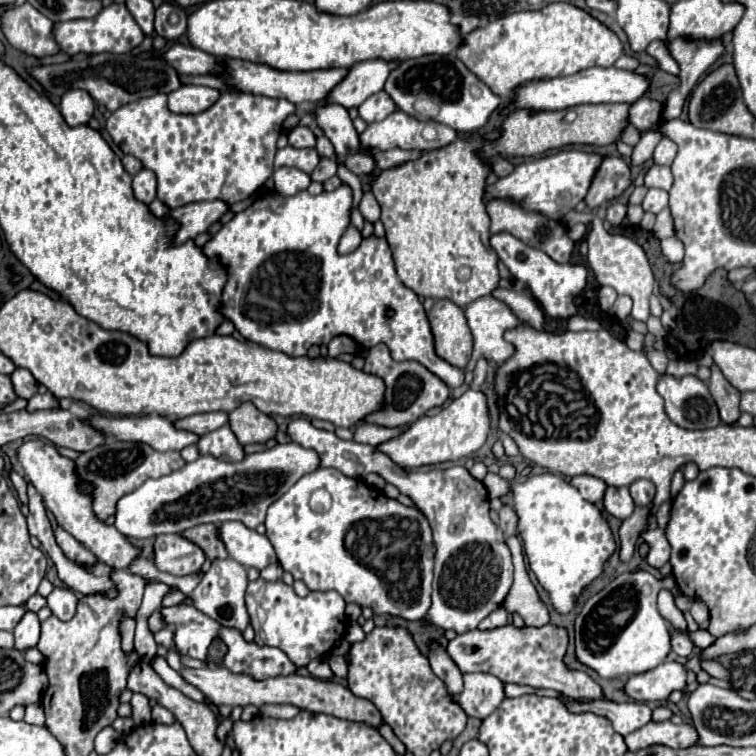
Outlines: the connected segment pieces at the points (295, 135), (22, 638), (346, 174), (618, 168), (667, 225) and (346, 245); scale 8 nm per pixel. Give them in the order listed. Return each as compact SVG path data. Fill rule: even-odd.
M296 126L288 134L288 140L290 140L290 146L294 148L316 148L316 136L306 126Z
M26 612L22 616L22 622L18 622L18 626L14 628L14 638L16 638L16 648L20 652L24 652L26 648L32 648L38 644L40 638L40 622L38 616L34 612Z
M339 158L337 165L337 175L343 183L346 183L351 187L353 193L353 206L358 208L363 196L361 178L359 176L356 176L353 172L350 172L344 166L343 161Z
M606 156L596 170L590 190L584 198L588 208L598 208L622 196L630 186L630 166L618 156Z
M664 208L658 216L656 216L656 224L654 224L654 230L652 230L658 238L668 238L668 236L674 236L674 224L672 224L672 216L670 216L670 210Z
M348 226L346 234L344 234L344 236L342 236L342 240L340 240L338 252L340 252L340 254L354 252L354 250L360 246L360 242L362 242L362 236L360 236L360 232L358 232L354 226Z

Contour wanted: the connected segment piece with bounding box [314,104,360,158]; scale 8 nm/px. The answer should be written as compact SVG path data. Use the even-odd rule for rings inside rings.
M330 104L330 106L318 106L314 110L314 120L324 130L324 134L334 144L334 150L340 158L344 158L350 152L356 152L360 148L358 132L352 126L352 120L348 116L348 110L342 106Z

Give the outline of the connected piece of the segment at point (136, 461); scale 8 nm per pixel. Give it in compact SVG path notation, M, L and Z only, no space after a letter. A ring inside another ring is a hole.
M106 440L102 446L80 454L80 458L76 460L76 472L82 480L94 484L94 490L92 490L94 512L100 520L106 520L108 516L114 514L118 498L134 492L148 478L166 476L166 474L182 468L184 464L186 462L182 460L180 452L158 452L146 444Z

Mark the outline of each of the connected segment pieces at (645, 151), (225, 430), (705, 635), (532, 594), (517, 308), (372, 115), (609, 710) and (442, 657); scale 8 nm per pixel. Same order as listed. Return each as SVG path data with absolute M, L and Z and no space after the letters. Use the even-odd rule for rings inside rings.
M646 130L640 138L640 142L634 146L634 152L630 156L632 166L642 166L644 162L648 162L652 158L652 152L656 148L656 144L662 140L662 132L660 130Z
M222 426L210 434L200 436L196 446L198 446L200 454L212 454L212 456L226 460L226 462L238 462L244 458L244 448L236 440L230 426Z
M696 630L694 634L688 634L692 638L692 642L698 646L698 648L706 648L714 642L714 636L708 632L708 630Z
M517 535L508 536L506 540L508 548L512 555L514 565L514 584L504 600L504 608L510 614L520 614L526 622L526 626L546 626L548 624L548 608L544 602L538 598L536 588L532 586L528 578L527 563L524 555L523 545ZM520 552L520 558L518 558Z
M502 288L502 290L496 290L494 296L500 298L502 302L510 304L512 310L514 310L514 314L516 314L522 322L530 324L530 326L536 328L536 330L542 330L544 312L542 312L542 308L538 306L538 302L536 302L534 298L524 296L524 294L518 294L518 292L512 292L512 290L504 290L504 288Z
M378 92L378 94L372 94L368 100L362 102L362 106L358 108L358 116L360 116L366 124L372 124L372 122L384 120L384 118L390 116L394 110L396 110L396 106L394 106L394 102L390 100L390 96L388 96L386 92Z
M560 696L560 702L564 702L564 706L570 712L592 712L598 716L604 716L612 722L614 730L622 736L642 728L644 724L650 722L652 718L652 710L646 704L638 704L638 702L626 702L626 704L618 704L618 702L608 702L608 700L594 700L594 702L580 702L568 696Z
M432 644L432 652L430 652L430 666L434 670L434 674L446 684L450 694L460 694L464 684L462 684L462 672L458 670L458 666L454 666L452 658L446 654L444 648L440 648L438 644Z

